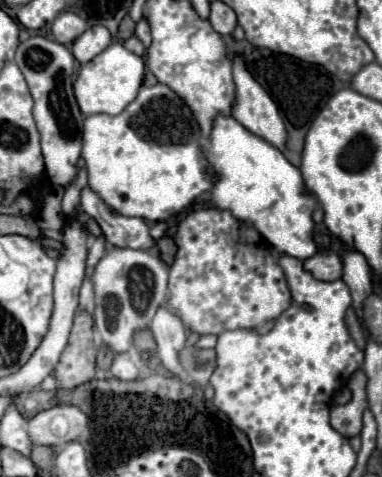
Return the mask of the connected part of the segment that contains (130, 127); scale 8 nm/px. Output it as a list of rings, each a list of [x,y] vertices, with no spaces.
[[[165,84],[141,86],[139,96],[121,114],[93,114],[85,118],[81,156],[87,166],[89,188],[121,216],[137,216],[151,222],[171,218],[213,186],[213,180],[209,180],[205,172],[207,164],[201,156],[199,142],[201,130],[189,106],[171,88],[165,88]]]

